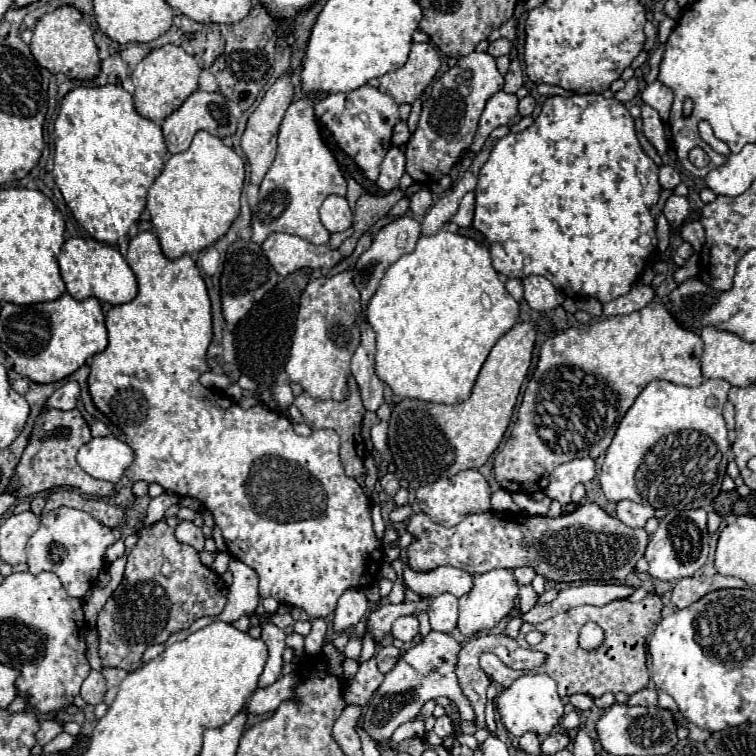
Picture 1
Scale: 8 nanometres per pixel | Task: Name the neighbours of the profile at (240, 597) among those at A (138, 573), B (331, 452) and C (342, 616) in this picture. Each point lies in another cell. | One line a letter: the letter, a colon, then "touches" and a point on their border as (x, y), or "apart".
A: touches (225, 604)
B: touches (252, 570)
C: apart

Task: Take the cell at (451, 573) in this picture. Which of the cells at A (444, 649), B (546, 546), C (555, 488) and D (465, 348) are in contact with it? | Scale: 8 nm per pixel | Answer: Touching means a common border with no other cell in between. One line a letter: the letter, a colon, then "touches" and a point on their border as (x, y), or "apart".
A: apart
B: touches (440, 566)
C: apart
D: apart

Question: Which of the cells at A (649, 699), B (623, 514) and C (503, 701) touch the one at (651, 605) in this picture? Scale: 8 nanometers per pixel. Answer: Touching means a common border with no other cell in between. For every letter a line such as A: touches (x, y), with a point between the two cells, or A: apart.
A: touches (639, 690)
B: apart
C: touches (555, 683)

